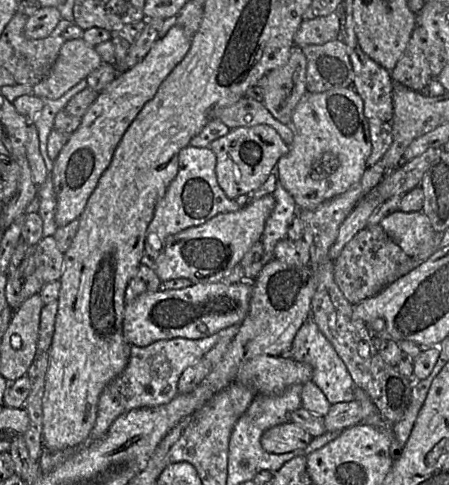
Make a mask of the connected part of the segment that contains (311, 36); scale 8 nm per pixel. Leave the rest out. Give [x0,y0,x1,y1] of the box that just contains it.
[294,10,340,48]

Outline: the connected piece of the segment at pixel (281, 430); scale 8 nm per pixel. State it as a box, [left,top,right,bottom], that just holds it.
[260,421,312,454]

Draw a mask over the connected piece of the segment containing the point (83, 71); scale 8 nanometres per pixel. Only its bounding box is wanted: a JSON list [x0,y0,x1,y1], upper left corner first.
[32,39,103,99]

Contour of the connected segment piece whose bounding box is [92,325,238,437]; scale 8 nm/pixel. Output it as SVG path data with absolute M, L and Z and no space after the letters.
M233 325L201 339L173 338L158 340L145 347L131 346L124 370L103 389L99 400L92 437L101 437L113 421L123 413L137 408L151 408L169 403L178 392L183 371L199 362L218 342L231 342L238 331Z

